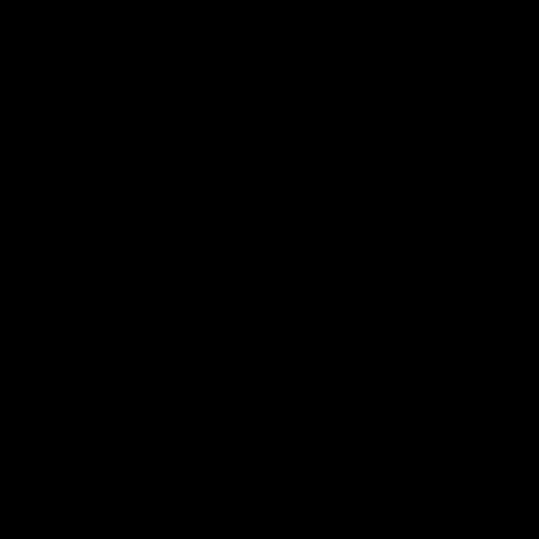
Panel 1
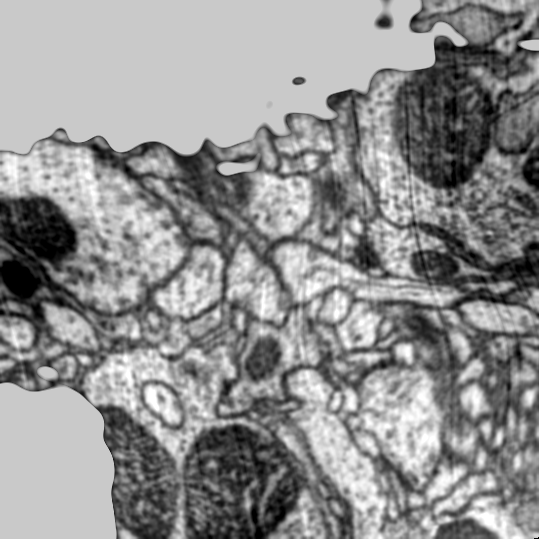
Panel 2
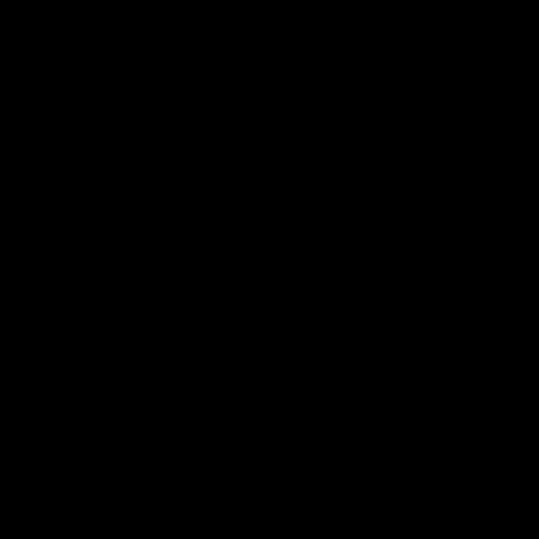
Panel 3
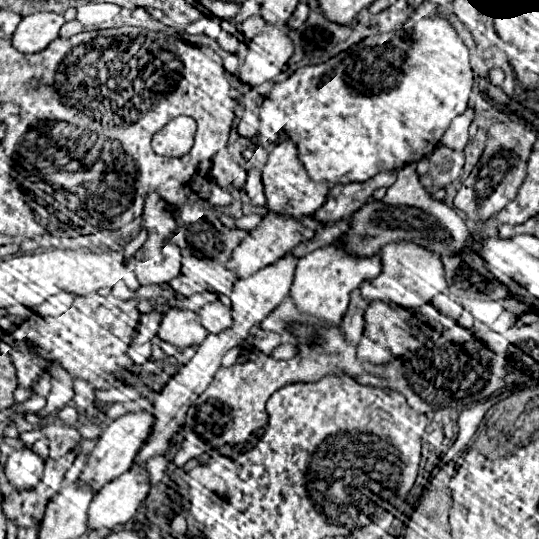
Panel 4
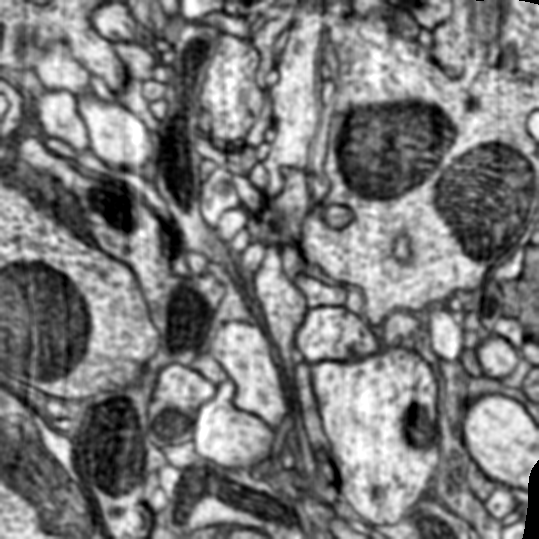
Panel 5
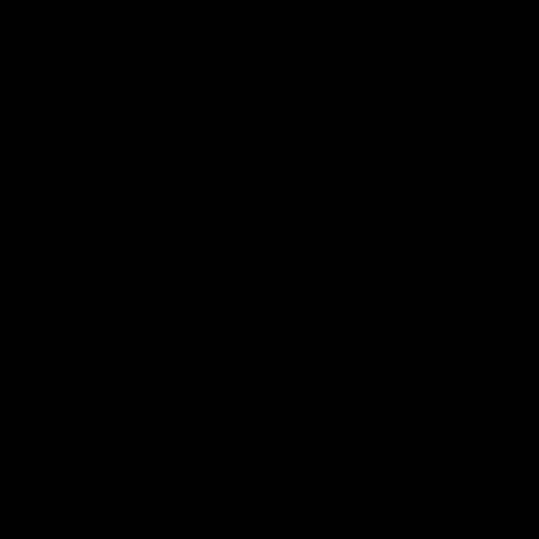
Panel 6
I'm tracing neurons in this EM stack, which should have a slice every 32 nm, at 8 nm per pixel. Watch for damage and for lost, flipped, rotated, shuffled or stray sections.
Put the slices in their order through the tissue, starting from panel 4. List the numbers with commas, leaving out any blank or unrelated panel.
4, 2, 5

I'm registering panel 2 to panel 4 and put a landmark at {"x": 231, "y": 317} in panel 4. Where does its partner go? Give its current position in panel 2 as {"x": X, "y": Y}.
{"x": 332, "y": 287}

